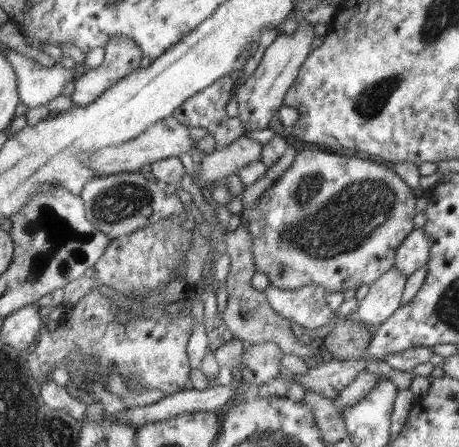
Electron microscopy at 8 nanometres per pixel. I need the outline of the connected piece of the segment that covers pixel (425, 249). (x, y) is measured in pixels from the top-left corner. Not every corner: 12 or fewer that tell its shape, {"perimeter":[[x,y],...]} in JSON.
{"perimeter":[[414,228],[396,250],[406,278],[429,261],[430,244]]}

